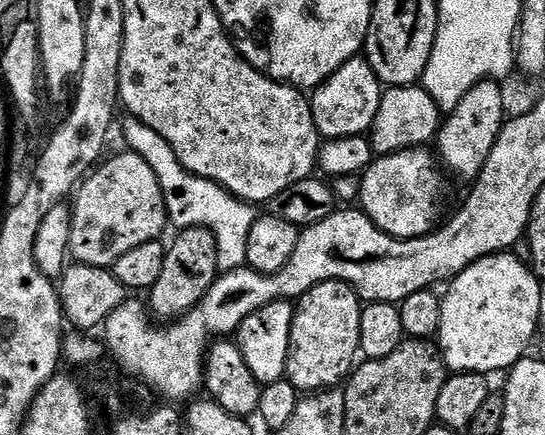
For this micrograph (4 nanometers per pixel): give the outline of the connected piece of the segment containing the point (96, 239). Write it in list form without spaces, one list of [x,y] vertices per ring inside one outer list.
[[[123,150],[108,160],[99,163],[81,185],[78,209],[73,209],[70,226],[69,255],[77,263],[93,268],[110,268],[128,250],[155,243],[158,235],[168,228],[166,196],[146,159]]]

